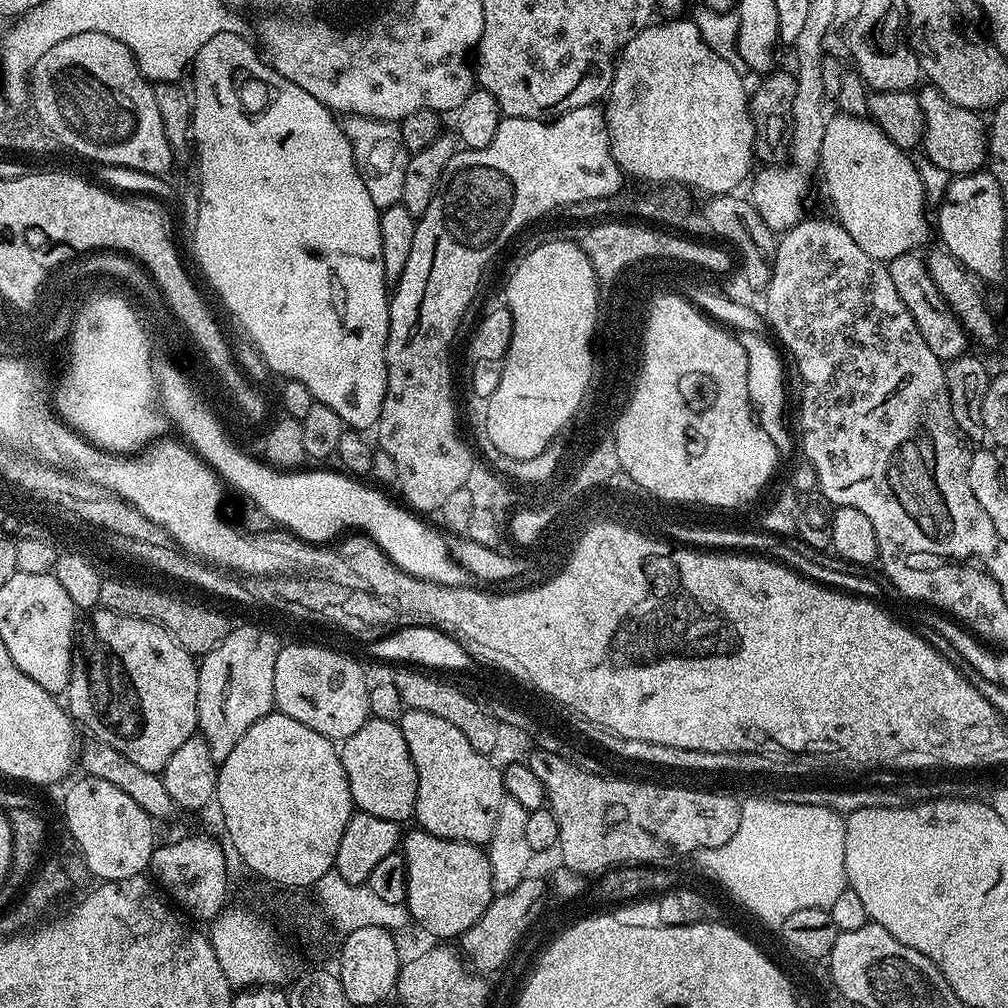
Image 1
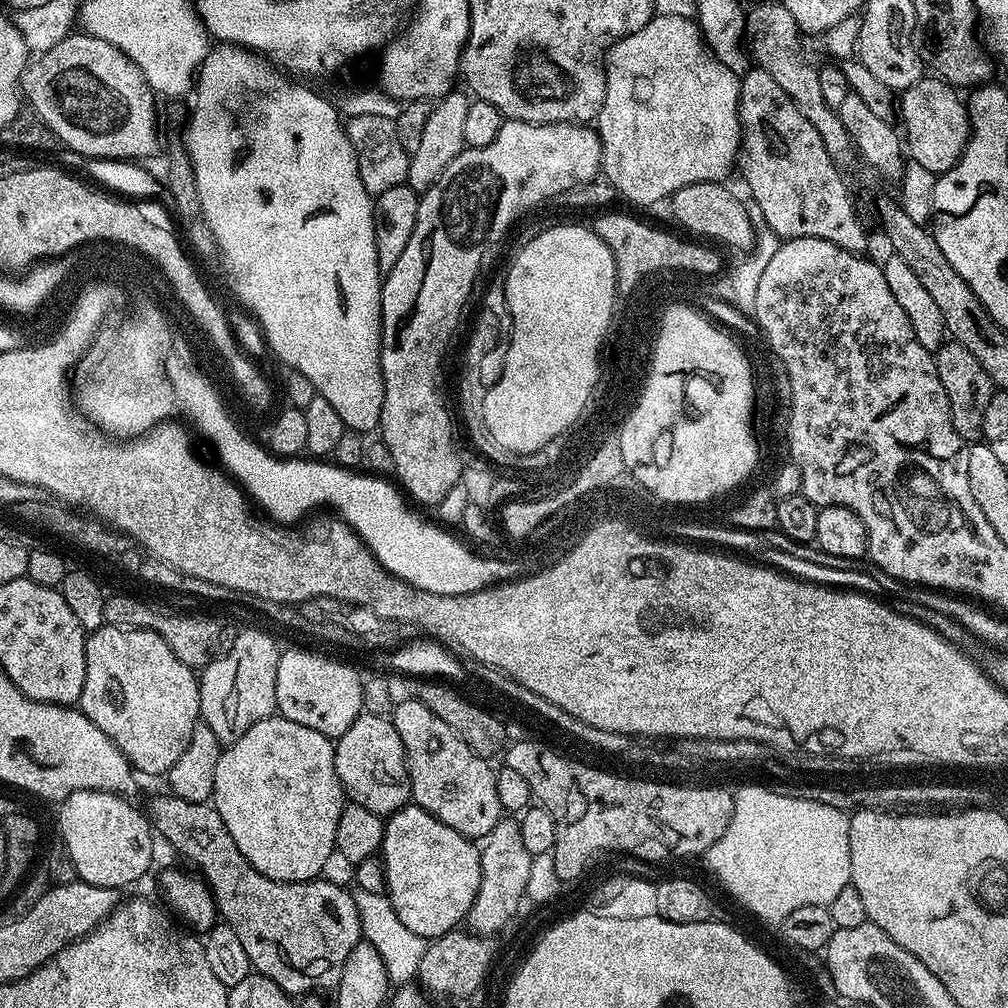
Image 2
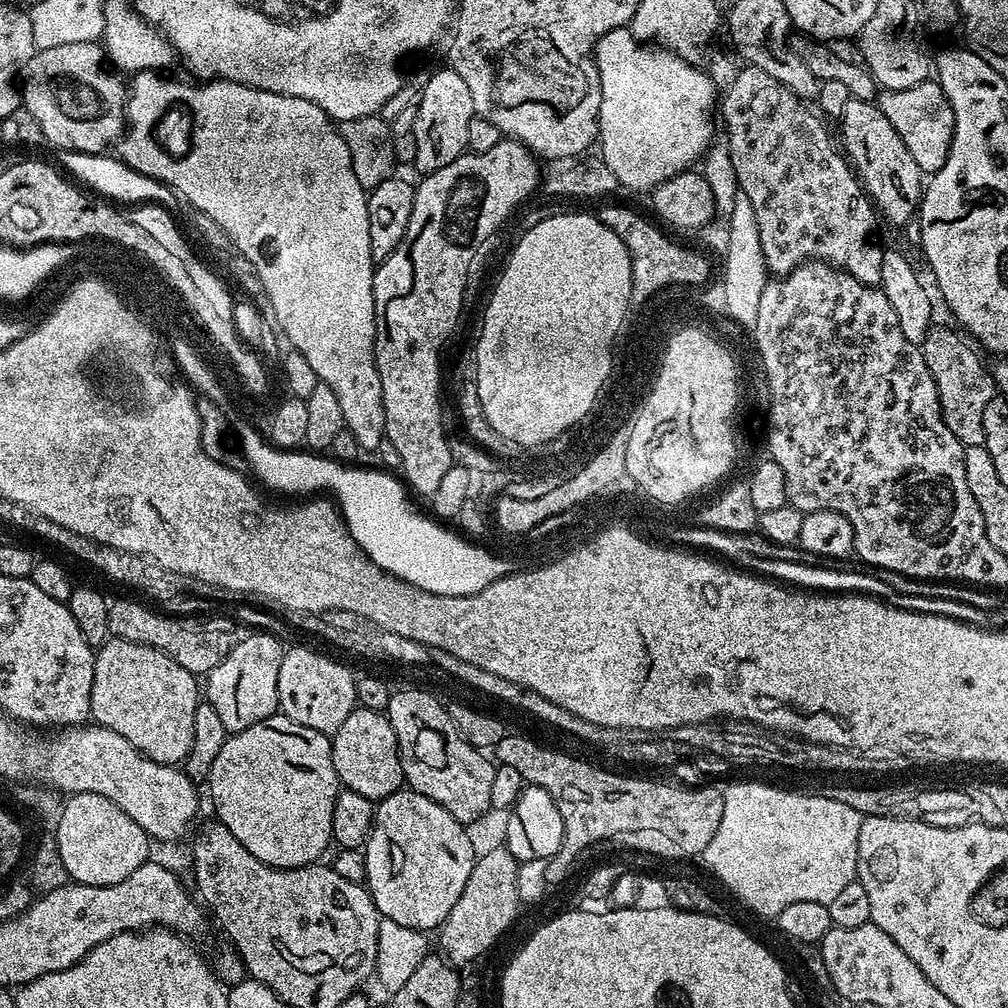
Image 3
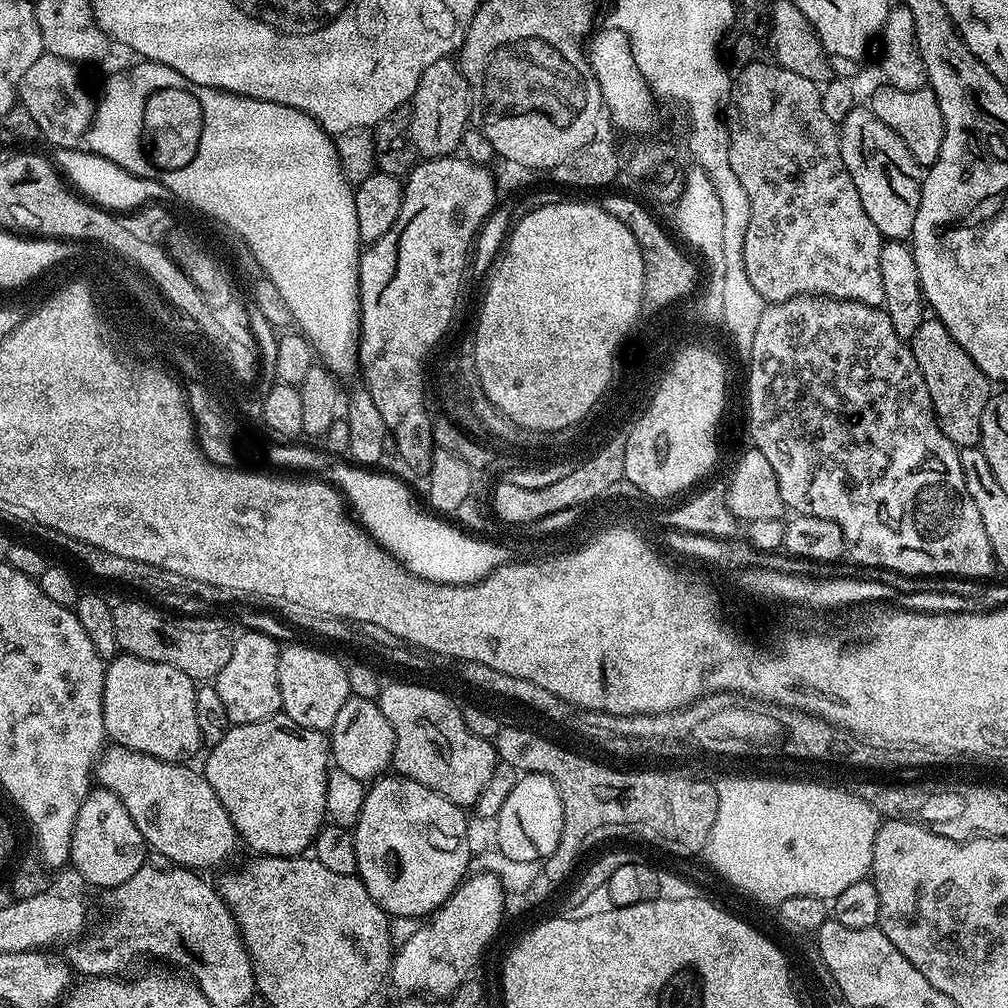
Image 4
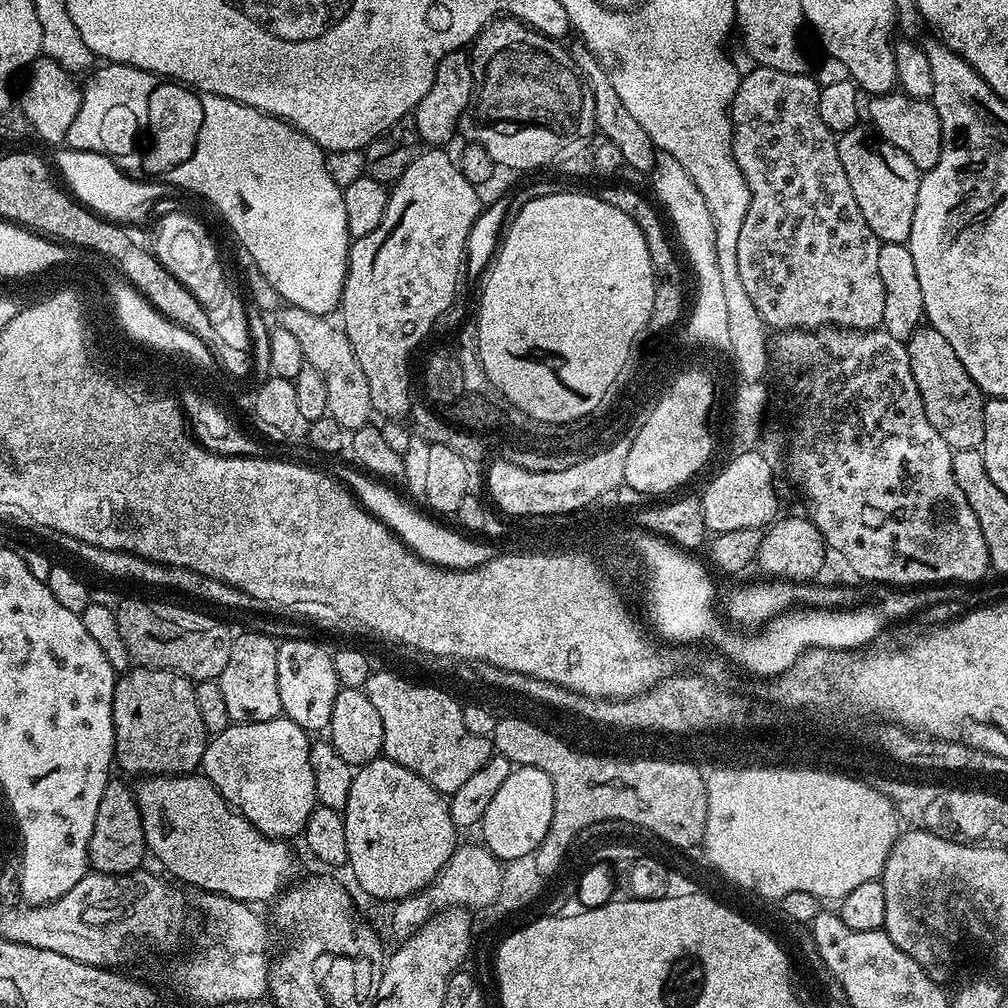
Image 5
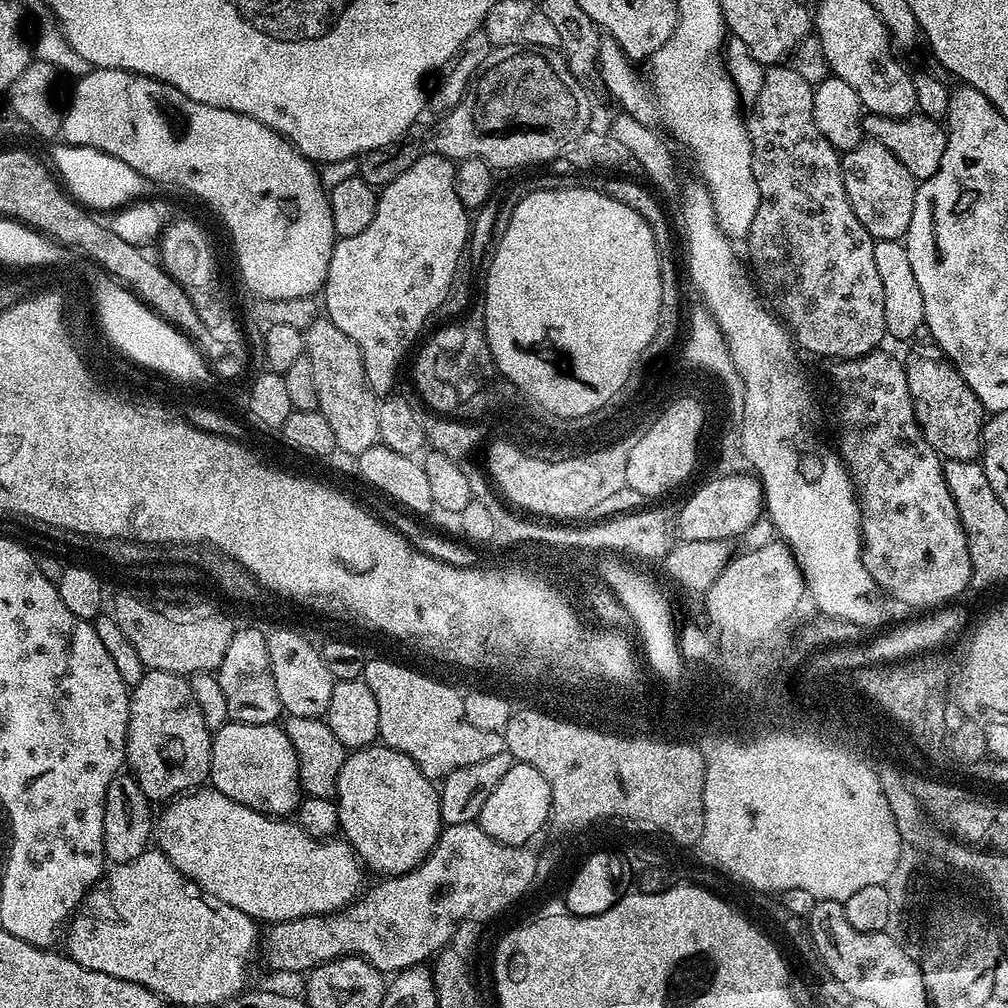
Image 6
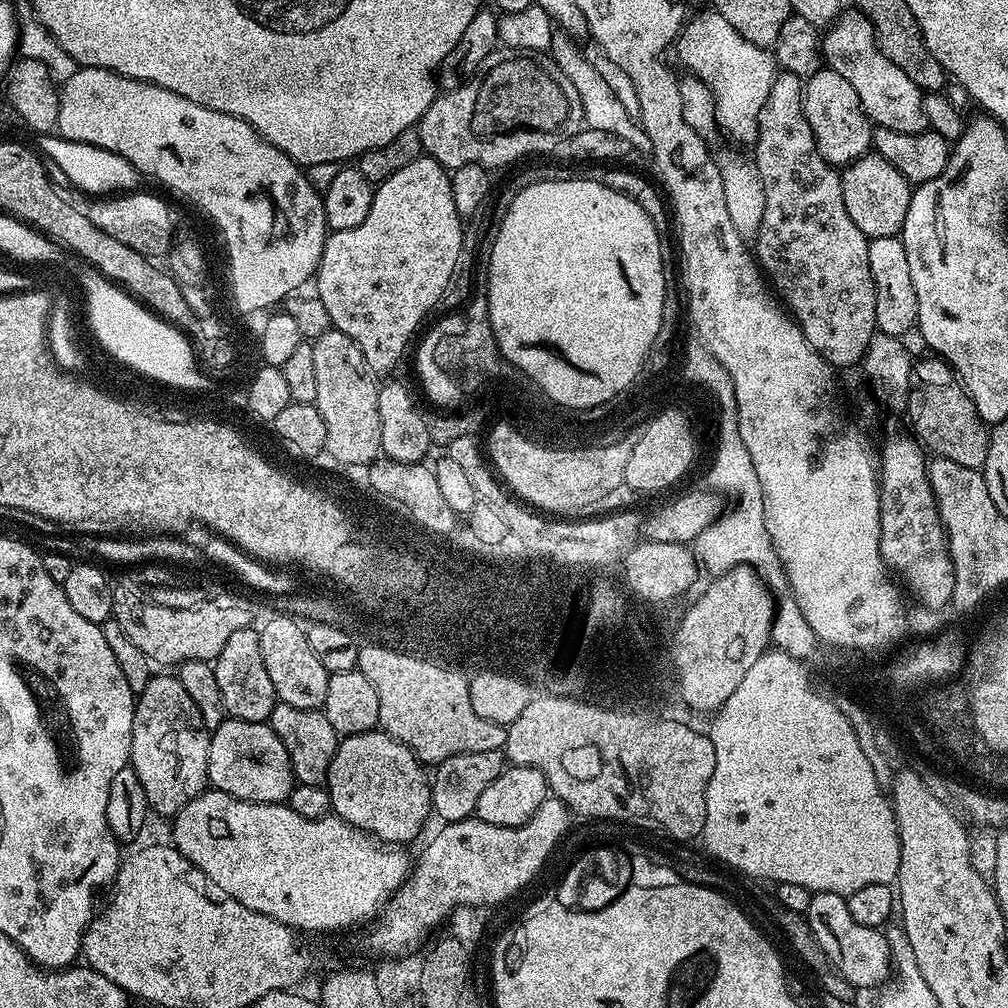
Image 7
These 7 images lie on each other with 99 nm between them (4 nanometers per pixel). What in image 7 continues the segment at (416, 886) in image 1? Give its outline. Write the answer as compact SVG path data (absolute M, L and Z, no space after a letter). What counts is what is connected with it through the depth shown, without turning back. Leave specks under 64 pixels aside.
M383 730L343 737L336 745L326 787L335 815L388 846L408 846L433 815L432 786L425 765Z

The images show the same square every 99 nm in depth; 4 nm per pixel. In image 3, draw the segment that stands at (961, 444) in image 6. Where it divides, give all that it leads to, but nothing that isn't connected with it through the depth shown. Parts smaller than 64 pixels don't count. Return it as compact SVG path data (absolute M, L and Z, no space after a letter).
M937 323L926 334L922 345L926 366L930 366L930 374L938 390L940 412L950 432L965 447L984 445L983 411L987 403L995 399L996 383L992 380L989 365L980 361L981 353L955 327L952 328Z

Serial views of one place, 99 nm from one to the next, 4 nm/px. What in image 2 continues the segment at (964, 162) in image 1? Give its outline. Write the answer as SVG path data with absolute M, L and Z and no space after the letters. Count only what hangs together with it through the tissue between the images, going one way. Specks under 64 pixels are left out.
M935 74L921 76L918 82L914 82L914 86L899 93L898 120L904 123L902 136L906 141L907 155L935 174L950 170L959 162L972 132L965 97Z

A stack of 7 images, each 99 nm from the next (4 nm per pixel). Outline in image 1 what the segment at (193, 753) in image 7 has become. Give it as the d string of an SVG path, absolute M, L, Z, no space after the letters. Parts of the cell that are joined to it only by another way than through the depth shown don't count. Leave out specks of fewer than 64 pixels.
M97 607L89 616L92 617L88 620L88 633L84 641L82 636L74 656L66 707L81 725L84 723L92 731L89 733L95 739L101 740L106 746L114 746L118 754L126 754L126 758L142 766L142 770L163 773L174 750L178 750L186 738L198 732L200 669L197 661L165 628L154 622L109 612L102 607Z

